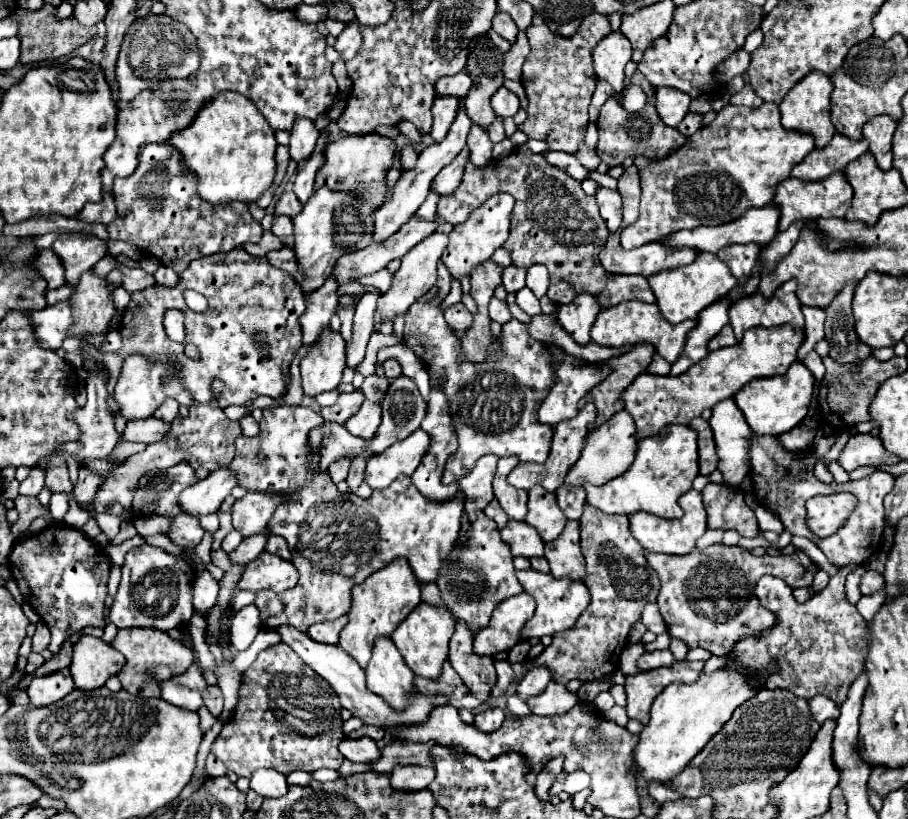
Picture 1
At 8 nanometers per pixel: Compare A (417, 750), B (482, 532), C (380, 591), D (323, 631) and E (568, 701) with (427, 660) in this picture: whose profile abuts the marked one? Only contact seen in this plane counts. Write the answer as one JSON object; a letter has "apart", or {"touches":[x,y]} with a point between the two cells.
{"A":"apart","B":{"touches":[450,612]},"C":{"touches":[405,618]},"D":"apart","E":"apart"}

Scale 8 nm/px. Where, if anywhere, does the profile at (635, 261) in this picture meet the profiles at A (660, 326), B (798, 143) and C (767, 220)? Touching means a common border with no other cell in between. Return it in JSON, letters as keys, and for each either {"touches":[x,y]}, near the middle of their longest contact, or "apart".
{"A":"apart","B":{"touches":[640,245]},"C":{"touches":[680,247]}}

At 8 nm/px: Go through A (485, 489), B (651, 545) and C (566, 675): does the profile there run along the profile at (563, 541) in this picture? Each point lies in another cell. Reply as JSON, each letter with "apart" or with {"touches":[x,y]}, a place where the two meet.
{"A":"apart","B":"apart","C":{"touches":[581,550]}}

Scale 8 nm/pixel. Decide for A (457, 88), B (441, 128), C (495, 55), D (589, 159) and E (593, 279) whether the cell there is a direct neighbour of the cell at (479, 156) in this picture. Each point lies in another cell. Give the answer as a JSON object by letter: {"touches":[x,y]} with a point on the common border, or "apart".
{"A":"apart","B":"apart","C":{"touches":[480,127]},"D":"apart","E":{"touches":[477,166]}}

